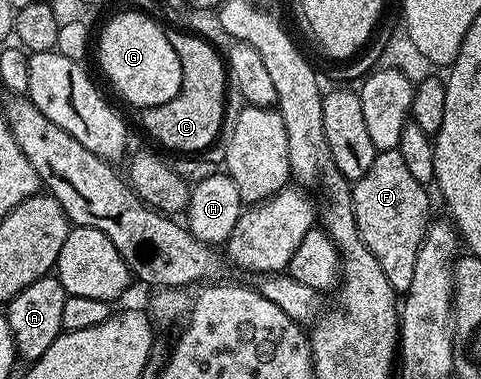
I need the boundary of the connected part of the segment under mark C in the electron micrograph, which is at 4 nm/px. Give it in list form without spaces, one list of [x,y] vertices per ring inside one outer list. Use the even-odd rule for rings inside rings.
[[[168,29],[171,50],[179,58],[181,89],[171,102],[140,109],[141,124],[145,132],[157,144],[170,148],[173,154],[201,154],[217,140],[221,123],[225,120],[225,84],[227,88],[227,64],[201,36]]]

